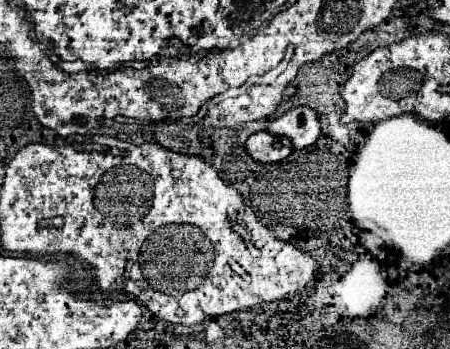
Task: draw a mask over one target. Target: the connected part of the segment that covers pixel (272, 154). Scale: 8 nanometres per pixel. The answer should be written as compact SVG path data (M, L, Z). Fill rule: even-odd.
M259 131L255 135L251 135L245 143L249 155L255 159L255 161L261 161L261 163L277 163L281 159L285 159L291 151L293 151L293 145L289 139L285 139L285 145L281 149L275 149L273 147L273 141L275 141L275 135L269 133L269 131Z

